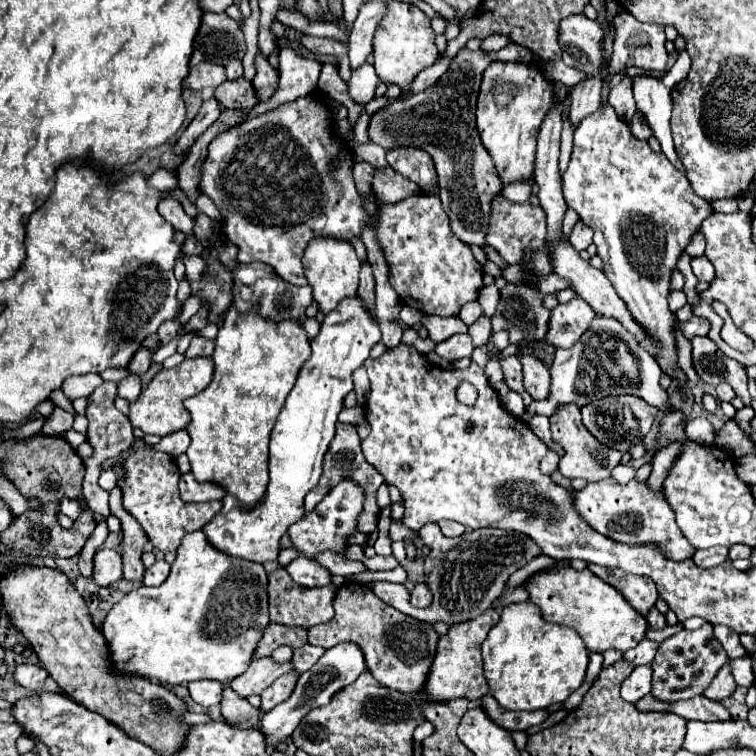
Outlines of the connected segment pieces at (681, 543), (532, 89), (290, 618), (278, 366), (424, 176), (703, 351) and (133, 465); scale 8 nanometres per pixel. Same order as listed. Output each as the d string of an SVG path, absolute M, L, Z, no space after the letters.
M612 477L604 483L588 483L584 489L572 493L572 505L576 513L598 533L620 541L620 543L656 543L668 559L688 559L694 555L694 547L684 539L682 531L676 527L672 509L664 499L664 491L654 493L646 483L632 479L628 485L616 483Z
M492 61L486 67L476 107L476 125L480 131L480 139L492 155L504 185L532 177L536 135L550 105L552 83L544 79L542 69L536 63Z
M278 567L276 571L268 574L268 602L271 622L305 629L328 622L334 613L334 607L332 607L332 597L336 593L334 585L324 585L324 587L314 587L314 589L304 589L304 591L298 589L298 593L292 587L298 587L298 585L292 581L292 577L282 567Z
M236 307L226 311L224 327L216 335L216 349L212 355L214 361L214 379L212 383L198 395L186 399L184 407L192 415L192 423L188 425L188 435L192 443L186 451L192 473L196 481L212 481L226 489L226 493L236 495L246 507L256 505L266 491L268 485L268 441L272 427L288 393L296 383L296 375L304 365L304 359L310 355L310 341L300 321L284 319L280 323L272 319L264 319L258 311L240 313Z
M400 147L396 151L388 151L388 163L392 169L412 179L422 189L430 189L436 185L436 169L426 151Z
M696 337L692 339L692 361L694 369L700 375L702 381L718 385L718 383L728 383L736 397L744 401L744 407L752 405L750 393L748 393L748 379L746 379L746 369L738 361L726 357L716 343L712 343L708 337Z
M136 439L130 445L132 455L126 459L120 459L114 463L114 467L124 469L124 479L120 479L116 485L122 491L122 503L126 511L142 525L146 531L150 543L168 553L176 551L180 545L180 539L186 533L192 533L196 529L202 529L222 507L222 501L204 501L204 503L186 503L178 495L178 479L180 471L174 463L174 459L166 453L154 451L144 445L144 439Z

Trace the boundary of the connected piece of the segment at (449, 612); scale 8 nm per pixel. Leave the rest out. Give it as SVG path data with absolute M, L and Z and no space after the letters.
M426 523L418 533L430 547L426 557L426 585L430 587L434 601L424 609L426 623L444 621L446 625L452 625L480 617L502 593L508 577L530 559L542 555L540 547L528 535L504 529L476 529L456 539L446 539L436 523Z

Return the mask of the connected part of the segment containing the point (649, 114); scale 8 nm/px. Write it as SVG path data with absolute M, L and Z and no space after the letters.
M636 75L632 81L632 91L634 91L634 101L636 107L646 115L650 127L654 129L654 137L662 145L662 153L668 157L668 161L682 173L686 173L672 141L670 133L670 111L672 111L672 97L670 89L662 83L660 77L652 75Z

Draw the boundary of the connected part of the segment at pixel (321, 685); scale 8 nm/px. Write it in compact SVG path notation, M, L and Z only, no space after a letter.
M340 643L332 649L328 649L316 663L316 667L312 667L312 671L306 671L304 675L300 675L296 689L292 691L292 695L284 701L278 703L276 707L272 707L270 711L266 711L262 715L262 735L264 735L264 743L266 743L266 753L272 755L276 751L276 747L280 745L280 741L284 741L286 737L292 735L292 731L298 727L298 723L316 707L322 707L326 703L330 703L332 695L338 693L340 689L344 689L346 685L354 683L356 677L360 673L366 671L366 663L362 657L360 647L356 647L354 643Z

